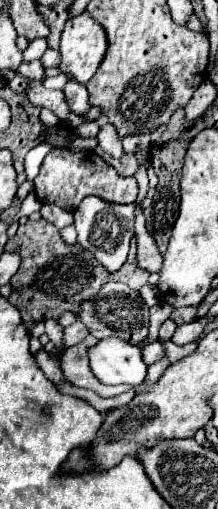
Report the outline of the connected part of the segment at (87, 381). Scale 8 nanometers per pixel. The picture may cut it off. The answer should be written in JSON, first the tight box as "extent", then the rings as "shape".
{"extent":[60,341,132,397],"shape":[[[82,341],[80,345],[74,345],[72,349],[66,349],[62,355],[60,355],[60,369],[62,369],[62,375],[64,379],[72,381],[74,387],[86,387],[86,389],[92,389],[96,391],[98,395],[102,397],[114,397],[114,395],[120,395],[132,387],[128,385],[120,385],[120,387],[108,387],[108,385],[102,385],[90,371],[88,367],[88,345],[92,345],[94,341]]]}

